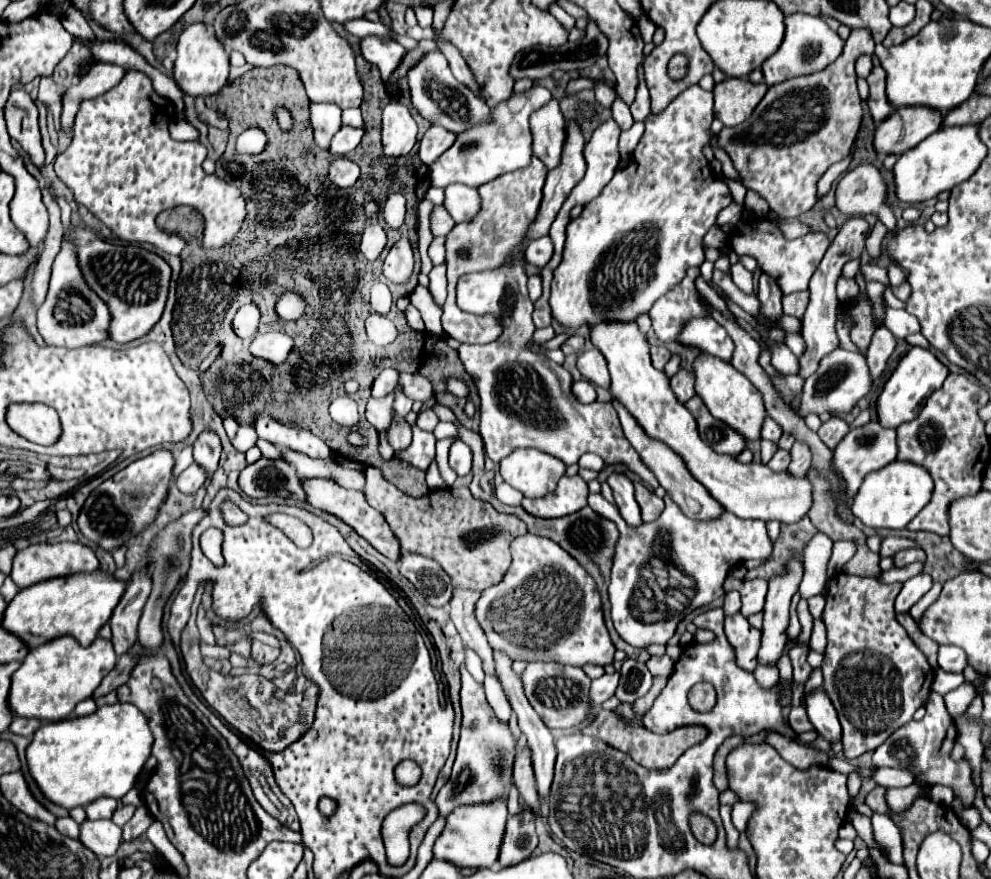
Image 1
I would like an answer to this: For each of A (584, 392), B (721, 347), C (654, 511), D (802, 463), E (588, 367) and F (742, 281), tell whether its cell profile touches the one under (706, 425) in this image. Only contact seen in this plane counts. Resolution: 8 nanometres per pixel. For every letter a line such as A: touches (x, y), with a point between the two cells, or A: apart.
A: apart
B: apart
C: apart
D: apart
E: apart
F: apart

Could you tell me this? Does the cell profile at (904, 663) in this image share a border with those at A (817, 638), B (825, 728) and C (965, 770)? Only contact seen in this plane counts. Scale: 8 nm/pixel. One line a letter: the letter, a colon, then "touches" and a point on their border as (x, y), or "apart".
A: touches (825, 635)
B: touches (834, 710)
C: touches (891, 734)

